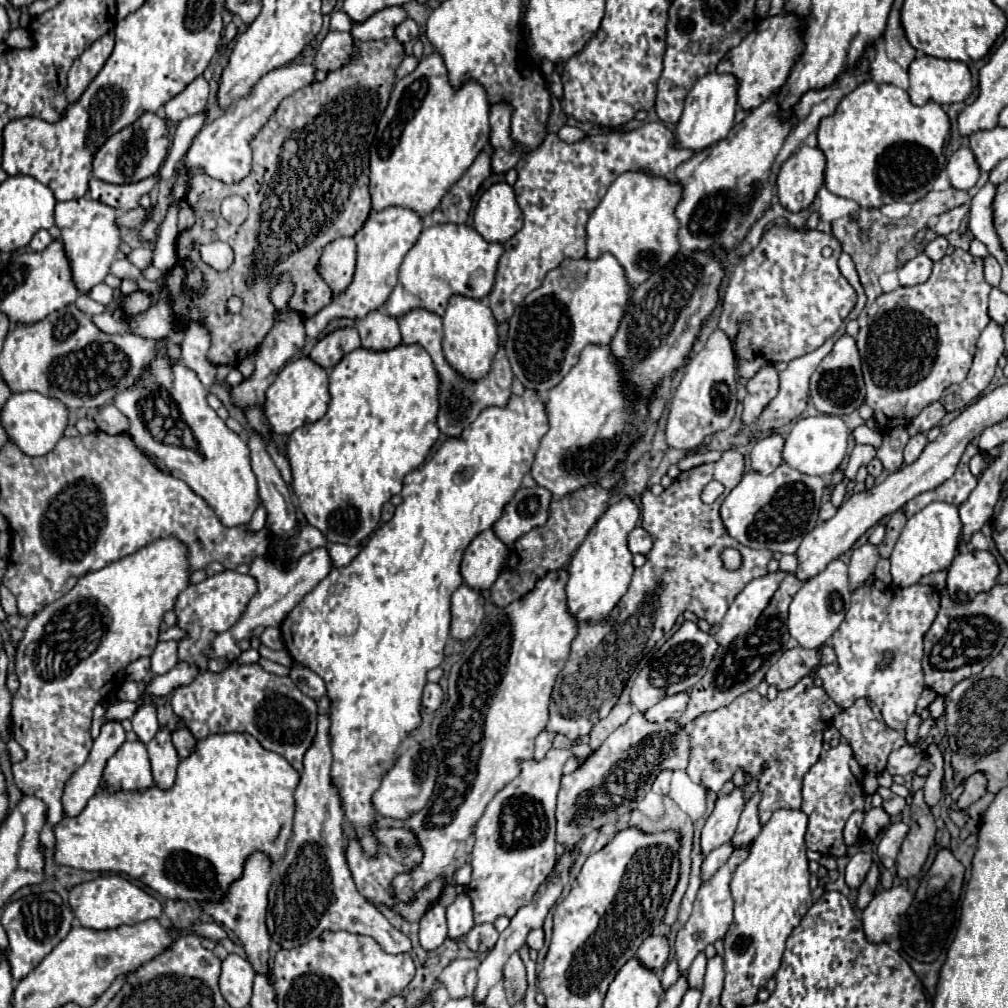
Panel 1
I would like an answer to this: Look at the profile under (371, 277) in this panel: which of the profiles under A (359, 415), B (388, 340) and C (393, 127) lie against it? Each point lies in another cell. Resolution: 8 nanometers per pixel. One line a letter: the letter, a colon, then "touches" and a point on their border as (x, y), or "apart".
A: apart
B: touches (368, 313)
C: touches (402, 207)

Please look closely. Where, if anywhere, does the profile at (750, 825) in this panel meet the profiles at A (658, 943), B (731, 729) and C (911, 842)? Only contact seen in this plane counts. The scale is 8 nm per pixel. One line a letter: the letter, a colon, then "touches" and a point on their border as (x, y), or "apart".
A: apart
B: touches (757, 809)
C: apart

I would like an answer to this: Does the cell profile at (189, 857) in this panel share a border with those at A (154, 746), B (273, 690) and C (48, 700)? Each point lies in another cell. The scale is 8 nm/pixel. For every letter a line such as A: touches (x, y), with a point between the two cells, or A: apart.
A: touches (174, 778)
B: touches (258, 743)
C: touches (54, 834)

